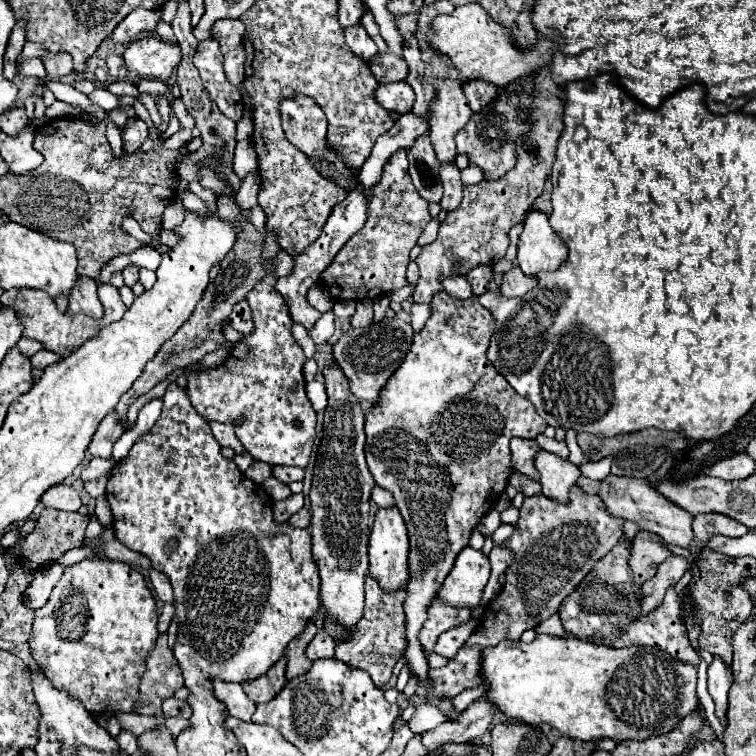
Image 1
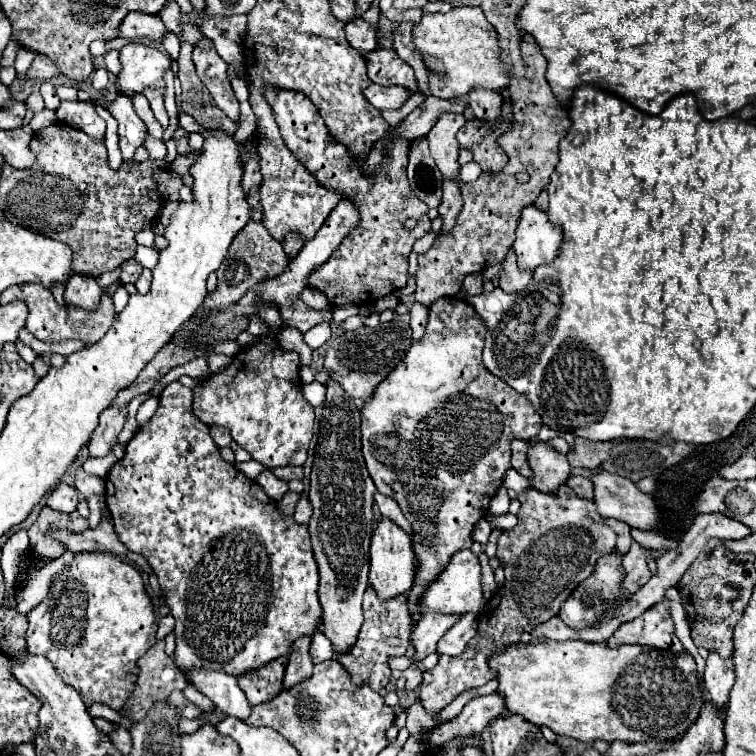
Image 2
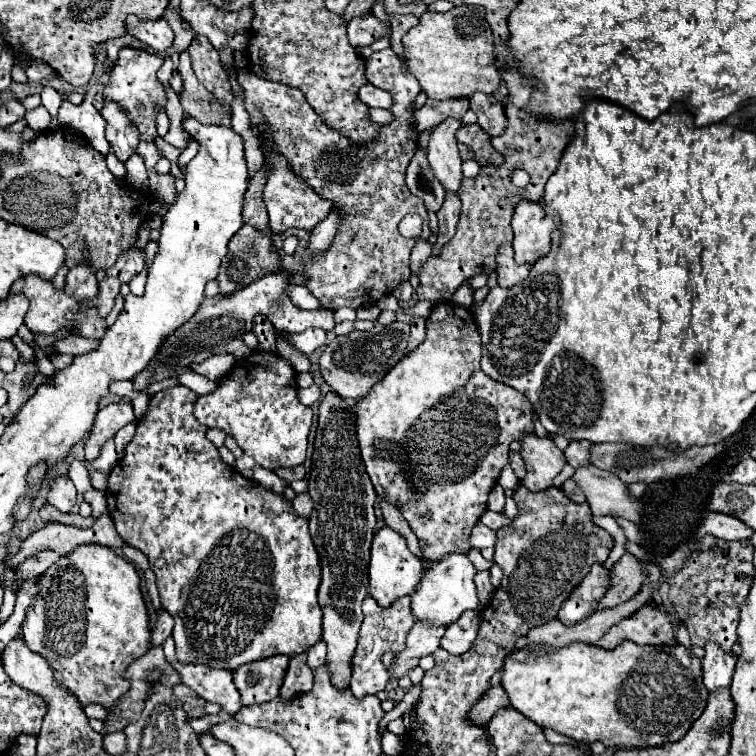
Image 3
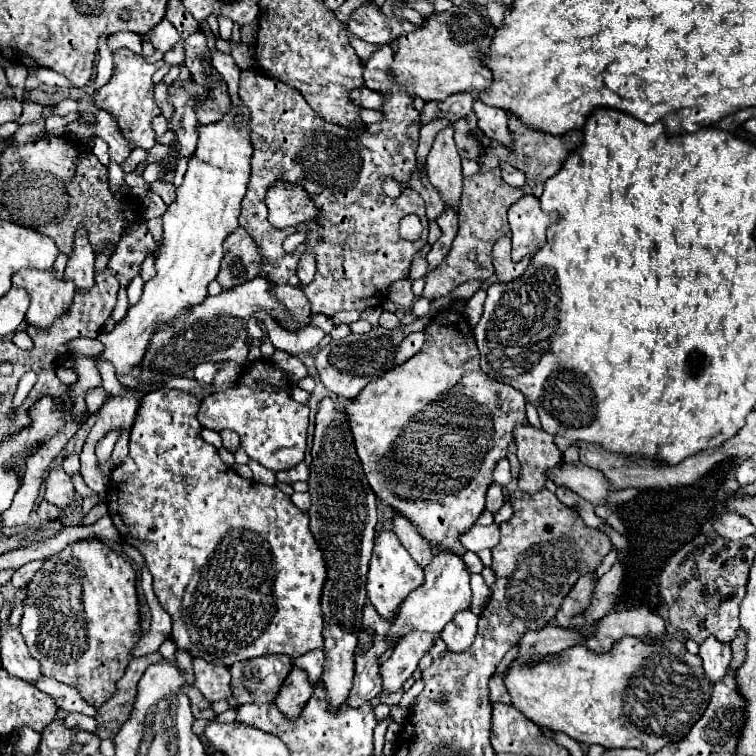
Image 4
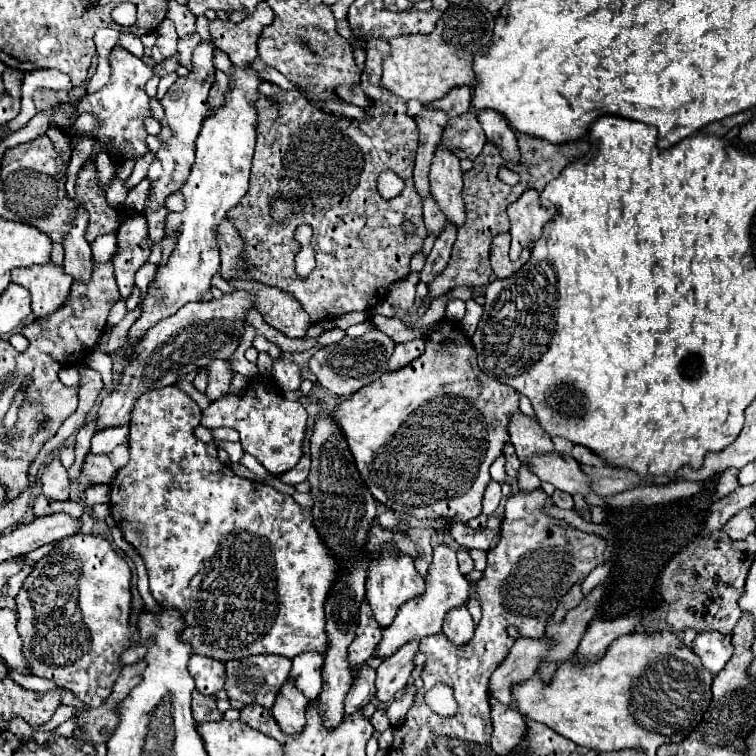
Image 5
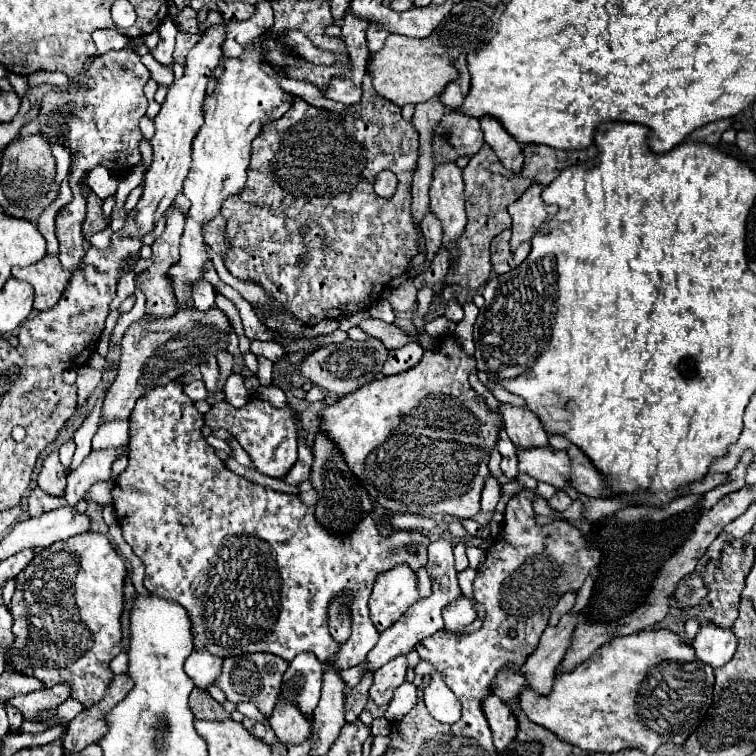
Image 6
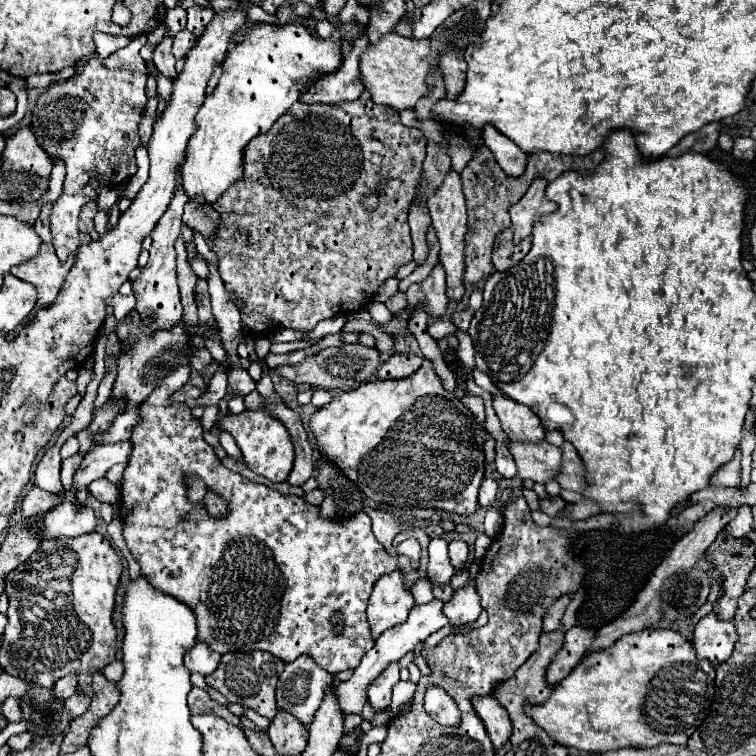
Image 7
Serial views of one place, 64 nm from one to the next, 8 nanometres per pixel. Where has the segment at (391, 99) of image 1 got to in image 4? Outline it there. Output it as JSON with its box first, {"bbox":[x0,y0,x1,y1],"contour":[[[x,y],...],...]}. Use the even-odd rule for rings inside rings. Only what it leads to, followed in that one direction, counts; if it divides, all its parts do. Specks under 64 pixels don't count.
{"bbox":[352,86,384,110],"contour":[[[366,86],[356,88],[352,92],[352,100],[356,100],[356,104],[360,104],[362,108],[374,108],[374,110],[378,110],[378,108],[384,106],[384,94],[382,92],[374,92],[374,90],[366,88]]]}

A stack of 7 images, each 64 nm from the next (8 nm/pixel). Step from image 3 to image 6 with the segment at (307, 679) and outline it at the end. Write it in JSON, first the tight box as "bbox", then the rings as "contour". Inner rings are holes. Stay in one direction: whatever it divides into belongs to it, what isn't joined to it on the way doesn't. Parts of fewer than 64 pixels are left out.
{"bbox":[270,696,312,744],"contour":[[[284,696],[278,698],[274,712],[270,716],[270,724],[272,724],[278,740],[284,744],[296,744],[296,742],[304,740],[304,736],[308,736],[308,732],[312,730],[310,722],[304,718],[298,704],[286,700]]]}

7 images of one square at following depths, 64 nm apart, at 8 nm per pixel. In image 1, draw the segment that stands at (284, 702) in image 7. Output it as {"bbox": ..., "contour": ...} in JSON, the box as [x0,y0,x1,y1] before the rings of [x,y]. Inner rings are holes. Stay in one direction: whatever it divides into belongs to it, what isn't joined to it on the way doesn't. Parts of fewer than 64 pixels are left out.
{"bbox":[306,632,334,660],"contour":[[[318,632],[314,636],[314,640],[308,644],[306,648],[306,658],[316,660],[316,658],[332,658],[334,656],[334,640],[328,640],[328,636],[324,636],[322,632]]]}

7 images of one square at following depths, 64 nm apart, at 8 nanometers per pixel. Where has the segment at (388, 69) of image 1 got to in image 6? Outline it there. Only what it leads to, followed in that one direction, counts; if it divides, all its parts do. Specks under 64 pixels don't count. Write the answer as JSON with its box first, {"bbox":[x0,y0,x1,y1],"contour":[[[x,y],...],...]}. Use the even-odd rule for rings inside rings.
{"bbox":[222,24,420,326],"contour":[[[374,24],[368,26],[368,50],[370,50],[370,54],[376,54],[384,46],[386,38],[388,38],[386,30],[382,30],[382,28],[374,26]],[[372,74],[364,76],[362,82],[362,102],[356,106],[350,106],[348,114],[334,114],[330,110],[324,108],[316,108],[312,104],[308,104],[306,100],[302,100],[300,96],[292,98],[292,106],[290,110],[278,118],[278,120],[268,120],[264,126],[264,130],[256,136],[256,140],[252,142],[252,160],[250,160],[250,168],[248,168],[248,188],[244,188],[244,192],[240,192],[240,196],[234,196],[232,200],[228,200],[228,204],[224,204],[224,212],[222,216],[228,222],[228,240],[232,240],[232,252],[228,252],[228,258],[224,260],[226,268],[244,280],[254,280],[260,282],[276,300],[280,306],[290,308],[292,314],[296,314],[304,324],[314,326],[320,320],[326,318],[340,318],[358,310],[368,310],[374,302],[378,302],[384,294],[384,290],[388,288],[392,278],[398,278],[406,272],[406,266],[410,264],[410,260],[420,252],[418,250],[418,240],[420,240],[420,228],[414,224],[412,218],[412,174],[416,168],[416,158],[418,158],[418,130],[414,128],[412,122],[406,122],[402,118],[402,108],[396,106],[394,102],[382,98],[374,86],[372,86]],[[382,170],[392,170],[398,176],[398,190],[392,198],[380,198],[374,192],[374,180],[378,176],[378,172]],[[302,224],[310,226],[310,232],[306,236],[300,236],[300,226]],[[308,254],[310,256],[310,264],[306,268],[298,266],[298,256]]]}

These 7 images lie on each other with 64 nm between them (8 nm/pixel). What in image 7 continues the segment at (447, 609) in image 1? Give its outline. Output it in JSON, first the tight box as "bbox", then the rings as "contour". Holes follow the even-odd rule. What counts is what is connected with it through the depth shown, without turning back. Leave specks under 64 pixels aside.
{"bbox":[368,662,400,710],"contour":[[[392,662],[368,688],[368,700],[374,706],[374,710],[384,710],[390,704],[392,688],[398,682],[400,682],[400,664]]]}

